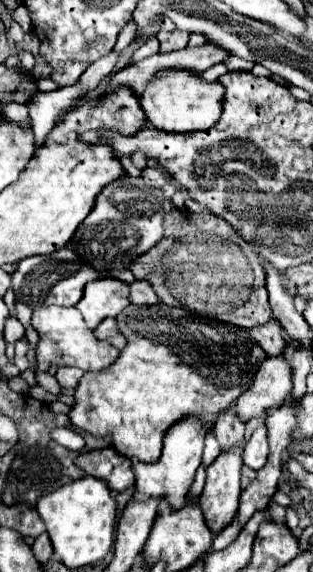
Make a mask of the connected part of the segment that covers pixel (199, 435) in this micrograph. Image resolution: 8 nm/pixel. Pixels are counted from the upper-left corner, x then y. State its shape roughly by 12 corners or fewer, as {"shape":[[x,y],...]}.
{"shape":[[196,417],[174,423],[156,463],[134,463],[136,501],[186,495],[202,463]]}

